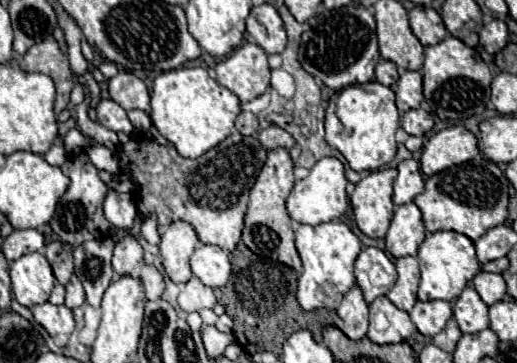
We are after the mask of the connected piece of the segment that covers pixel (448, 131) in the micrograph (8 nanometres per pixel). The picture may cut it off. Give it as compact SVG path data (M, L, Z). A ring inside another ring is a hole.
M451 126L433 134L421 154L421 170L433 176L445 168L463 164L479 154L477 138L465 126Z

